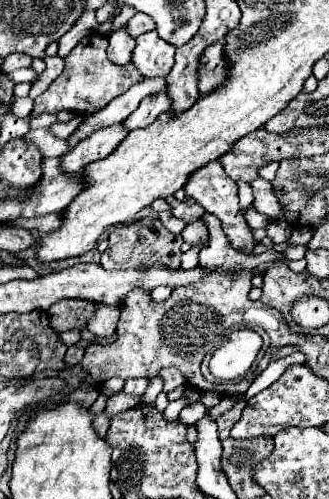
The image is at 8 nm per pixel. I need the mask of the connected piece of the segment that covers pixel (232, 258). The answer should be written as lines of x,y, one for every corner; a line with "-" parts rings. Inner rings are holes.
209,212
203,214
201,218
207,228
209,228
209,242
205,248
201,248
199,252
199,264
203,270
241,270
241,268
255,268
259,264
265,262
275,262
275,260
285,260
287,266
293,272
303,272
305,270
305,258
303,260
287,260
283,254
275,252
275,250
265,250
263,254
245,254
245,252
235,252
231,248
231,244
227,244
227,236
223,236
223,228
219,224
219,220
215,220
215,216
211,216

